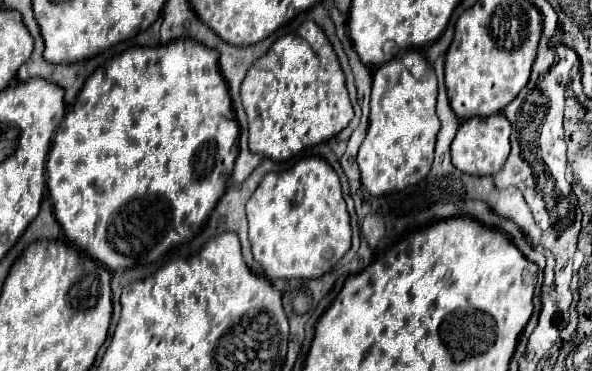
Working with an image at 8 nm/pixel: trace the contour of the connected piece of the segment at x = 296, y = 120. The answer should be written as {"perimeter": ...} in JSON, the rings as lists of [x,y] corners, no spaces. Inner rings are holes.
{"perimeter":[[[300,26],[296,32],[280,38],[256,64],[250,68],[242,82],[242,104],[248,116],[250,150],[270,160],[288,160],[302,148],[320,144],[342,132],[354,116],[350,96],[346,90],[346,78],[340,68],[338,56],[332,50],[324,30],[320,26]]]}

